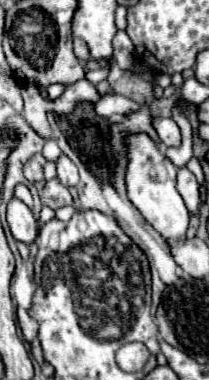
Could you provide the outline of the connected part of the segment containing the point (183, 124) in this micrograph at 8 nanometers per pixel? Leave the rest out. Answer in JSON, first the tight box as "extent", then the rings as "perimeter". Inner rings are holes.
{"extent":[165,107,193,167],"perimeter":[[[175,107],[173,109],[173,119],[175,123],[179,125],[181,129],[181,135],[183,135],[183,143],[179,147],[169,147],[165,151],[165,155],[173,161],[175,167],[183,167],[191,157],[193,157],[193,131],[191,131],[191,125],[187,119],[183,119],[183,113]]]}

